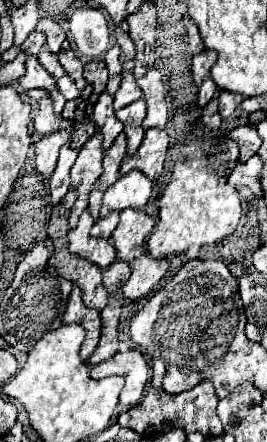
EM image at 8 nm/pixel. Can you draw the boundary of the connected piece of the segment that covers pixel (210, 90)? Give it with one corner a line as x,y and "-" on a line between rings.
206,77
204,83
202,83
202,87
200,87
200,93
198,93
198,105
204,109
208,105
208,101
216,95
216,91
218,91
216,83
210,77

